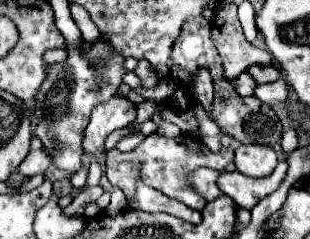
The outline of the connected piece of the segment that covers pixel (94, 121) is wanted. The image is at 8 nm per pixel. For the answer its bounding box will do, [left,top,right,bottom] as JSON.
[84,95,136,161]

